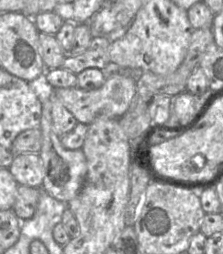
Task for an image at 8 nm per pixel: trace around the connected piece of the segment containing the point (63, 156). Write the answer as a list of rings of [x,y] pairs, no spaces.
[[[44,73],[36,79],[28,82],[30,88],[38,96],[42,103],[42,119],[41,119],[41,132],[42,132],[42,147],[38,156],[42,160],[44,168],[44,179],[41,191],[47,192],[51,197],[65,204],[74,199],[82,185],[87,173],[86,157],[82,150],[67,150],[61,143],[59,136],[56,136],[52,130],[51,106],[49,109],[48,98],[53,95],[56,97],[55,88],[52,87],[47,81]]]

